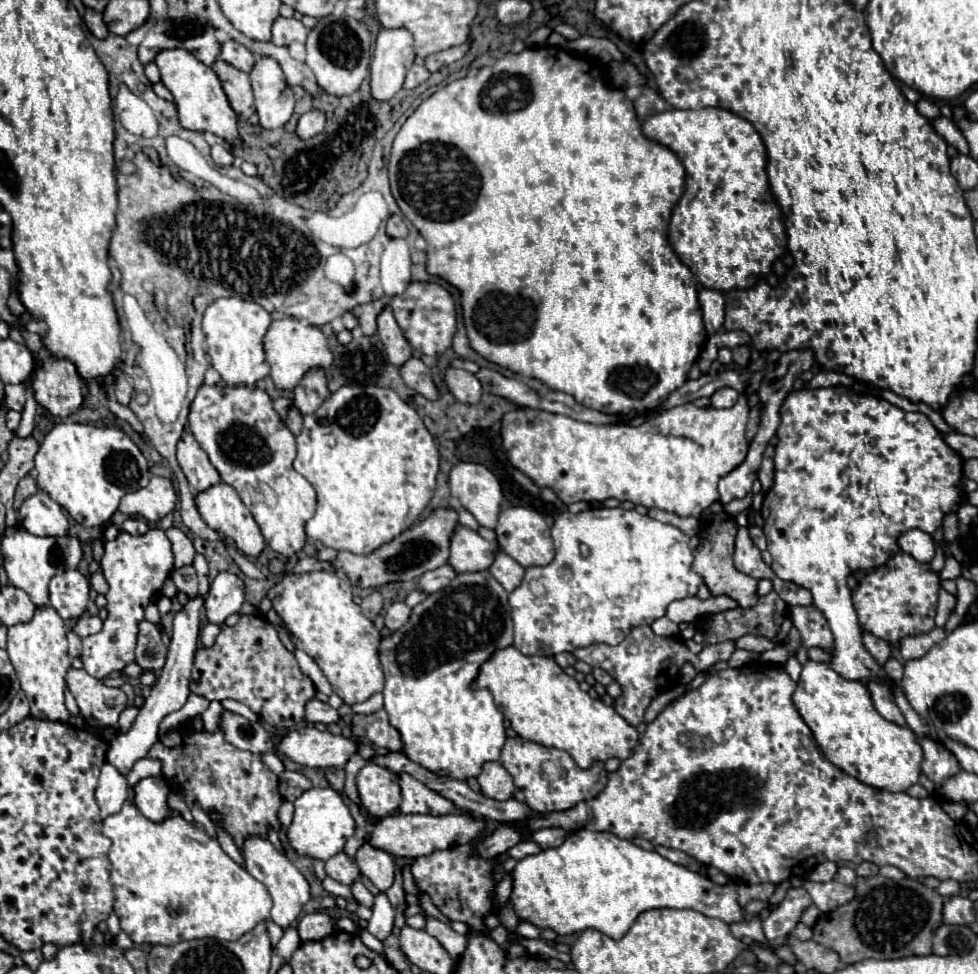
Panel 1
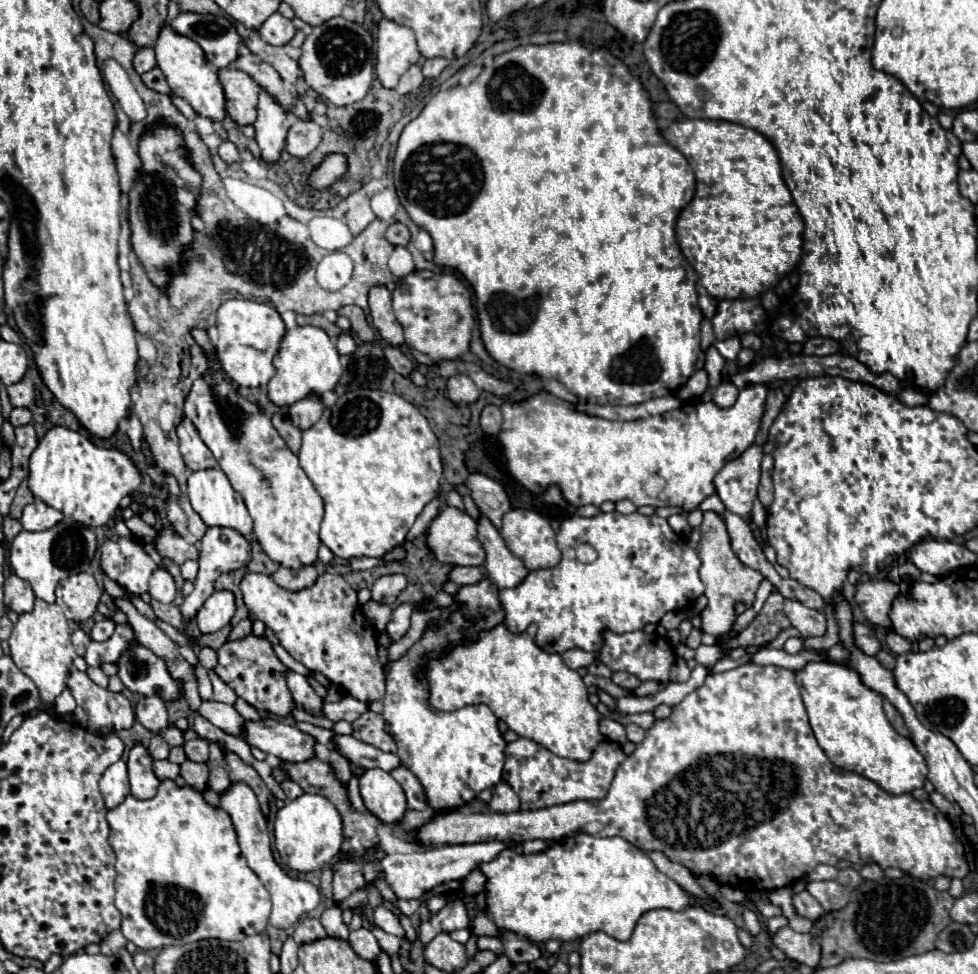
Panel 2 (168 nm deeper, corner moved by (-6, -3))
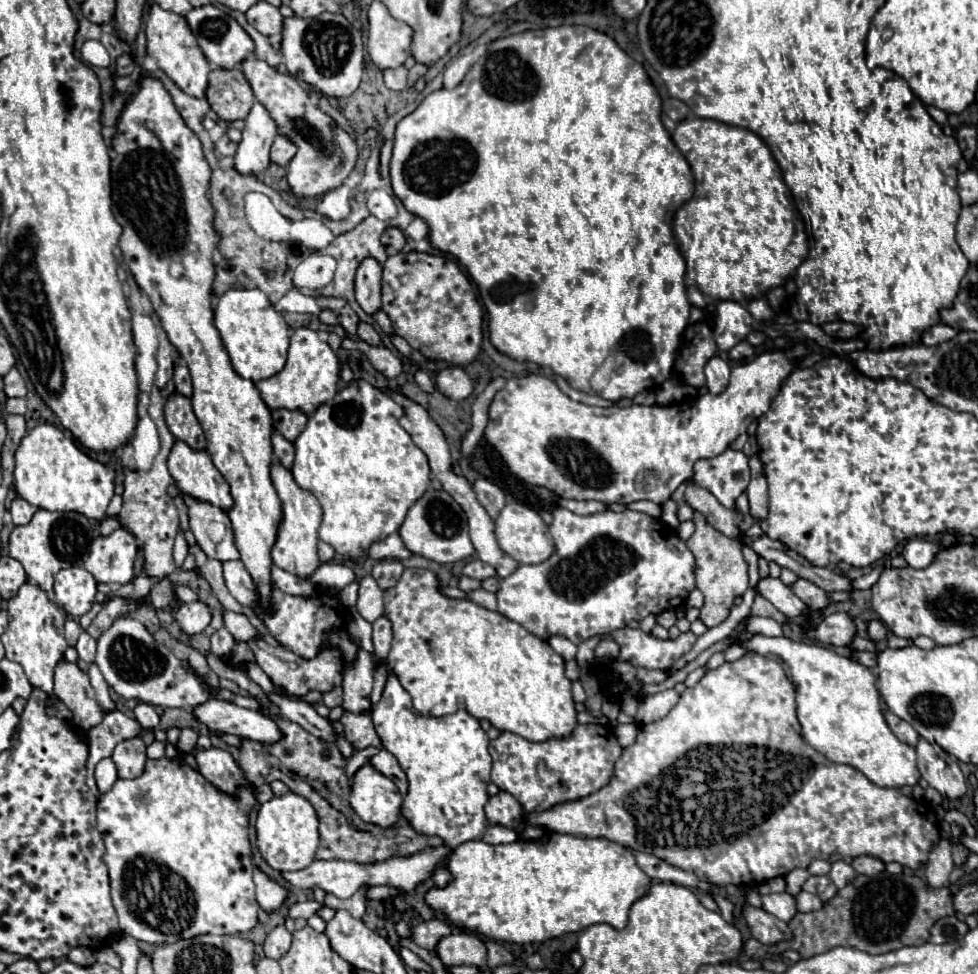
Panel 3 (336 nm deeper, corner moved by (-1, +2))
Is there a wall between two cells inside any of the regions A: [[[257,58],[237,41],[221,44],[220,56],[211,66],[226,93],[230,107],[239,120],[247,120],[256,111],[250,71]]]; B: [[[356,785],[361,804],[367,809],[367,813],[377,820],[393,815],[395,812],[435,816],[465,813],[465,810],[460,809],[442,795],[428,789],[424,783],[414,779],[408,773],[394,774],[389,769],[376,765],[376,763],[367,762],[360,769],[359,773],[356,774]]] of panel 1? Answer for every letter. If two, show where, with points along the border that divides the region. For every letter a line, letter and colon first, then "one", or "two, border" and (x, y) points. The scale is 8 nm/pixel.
A: two, border (219, 58), (229, 62), (236, 68), (244, 70), (248, 74)
B: two, border (397, 774), (396, 782), (401, 795), (398, 805), (399, 811)

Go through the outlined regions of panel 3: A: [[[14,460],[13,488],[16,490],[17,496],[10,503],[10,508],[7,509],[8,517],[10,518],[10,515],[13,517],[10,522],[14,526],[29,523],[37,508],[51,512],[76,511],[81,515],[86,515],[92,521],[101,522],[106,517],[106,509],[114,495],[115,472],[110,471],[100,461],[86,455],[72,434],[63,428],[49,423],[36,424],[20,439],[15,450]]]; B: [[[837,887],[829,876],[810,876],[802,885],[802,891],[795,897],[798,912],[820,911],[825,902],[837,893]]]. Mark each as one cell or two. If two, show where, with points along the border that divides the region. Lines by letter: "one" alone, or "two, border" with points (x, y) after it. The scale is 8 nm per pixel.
A: two, border (17, 496), (28, 501), (38, 507)
B: two, border (802, 891), (806, 890), (816, 894), (823, 904)

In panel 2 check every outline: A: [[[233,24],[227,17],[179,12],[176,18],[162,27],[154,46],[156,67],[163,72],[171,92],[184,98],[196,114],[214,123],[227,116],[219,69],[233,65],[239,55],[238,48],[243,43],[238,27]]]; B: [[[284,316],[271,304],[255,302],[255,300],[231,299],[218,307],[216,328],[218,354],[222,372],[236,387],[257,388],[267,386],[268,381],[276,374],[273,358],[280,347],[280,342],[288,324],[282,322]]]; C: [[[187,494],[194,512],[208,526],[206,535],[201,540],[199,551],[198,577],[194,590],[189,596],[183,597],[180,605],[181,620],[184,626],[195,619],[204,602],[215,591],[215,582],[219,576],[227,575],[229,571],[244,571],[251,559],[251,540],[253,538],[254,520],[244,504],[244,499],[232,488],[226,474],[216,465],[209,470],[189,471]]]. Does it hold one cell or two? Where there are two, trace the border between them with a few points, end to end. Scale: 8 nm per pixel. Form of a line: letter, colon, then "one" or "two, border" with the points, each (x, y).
A: two, border (166, 25), (178, 34), (185, 35), (191, 39), (201, 49), (205, 58), (219, 68)
B: one
C: two, border (209, 527), (230, 528), (250, 540)

